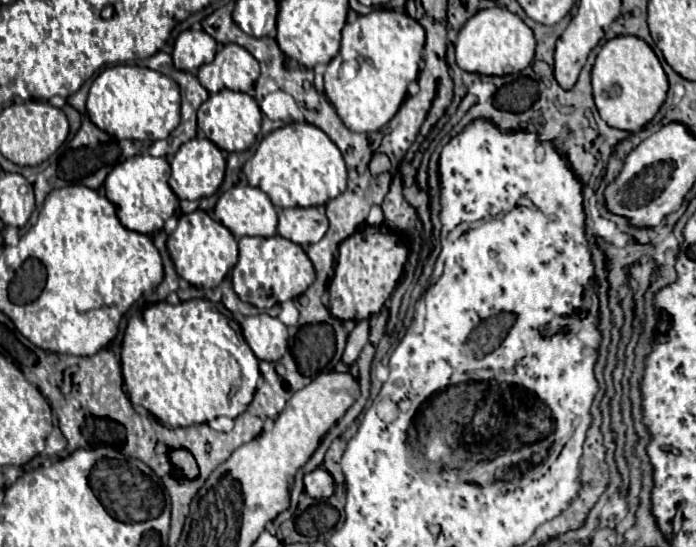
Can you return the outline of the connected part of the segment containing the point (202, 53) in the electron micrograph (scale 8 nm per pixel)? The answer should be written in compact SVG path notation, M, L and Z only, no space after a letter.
M184 31L174 43L174 67L180 71L196 71L200 65L210 63L216 55L216 41L206 31Z

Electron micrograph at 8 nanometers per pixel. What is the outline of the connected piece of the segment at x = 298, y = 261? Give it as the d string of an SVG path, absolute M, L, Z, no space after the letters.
M280 235L274 237L242 237L238 241L240 259L232 269L232 285L238 297L258 309L268 309L276 303L294 299L302 295L308 285L314 281L314 267L308 255L302 251L300 245L282 239Z

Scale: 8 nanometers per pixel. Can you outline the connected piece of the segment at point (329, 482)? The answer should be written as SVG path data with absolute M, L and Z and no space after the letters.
M316 469L304 475L305 492L312 498L325 500L334 494L335 483L326 469Z

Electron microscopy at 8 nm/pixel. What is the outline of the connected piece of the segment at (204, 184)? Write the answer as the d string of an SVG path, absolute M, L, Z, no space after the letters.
M194 137L188 143L184 143L178 153L172 159L172 177L170 177L170 187L176 193L178 199L188 199L196 201L202 197L210 197L218 191L222 179L224 179L224 167L226 159L222 151L206 137Z

